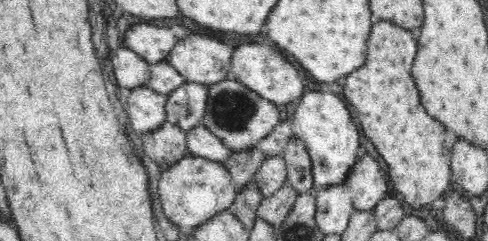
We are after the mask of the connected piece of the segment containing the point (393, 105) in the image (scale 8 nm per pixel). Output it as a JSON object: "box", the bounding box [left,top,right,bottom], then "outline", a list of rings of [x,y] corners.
{"box":[340,20,456,210],"outline":[[[378,20],[372,25],[367,47],[366,63],[354,73],[350,72],[340,83],[344,85],[346,99],[356,109],[366,137],[374,143],[388,167],[391,187],[402,195],[402,201],[418,210],[453,186],[451,156],[456,137],[452,133],[448,135],[444,125],[428,117],[420,105],[420,93],[410,75],[418,51],[414,35],[388,20]]]}

